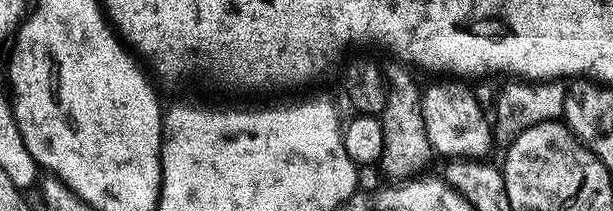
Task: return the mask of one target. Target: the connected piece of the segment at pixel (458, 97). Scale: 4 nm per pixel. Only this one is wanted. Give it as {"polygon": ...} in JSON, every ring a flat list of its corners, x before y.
{"polygon":[[442,81,446,83,434,83,430,88,421,92,424,123,427,125,427,133,430,137,433,150,440,156,446,155,450,159,481,159,485,160,486,155,493,147,496,147,496,140,492,130,491,120,486,120,483,104,472,93,471,88,462,81]]}

